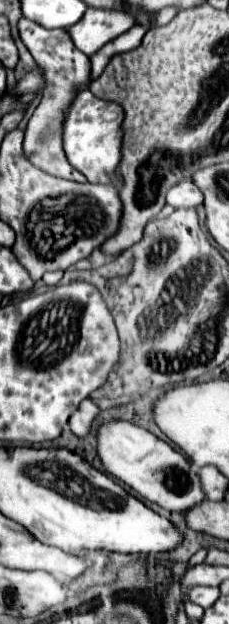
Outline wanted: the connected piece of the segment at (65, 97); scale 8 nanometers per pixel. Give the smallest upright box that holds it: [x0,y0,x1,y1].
[18,19,92,183]

